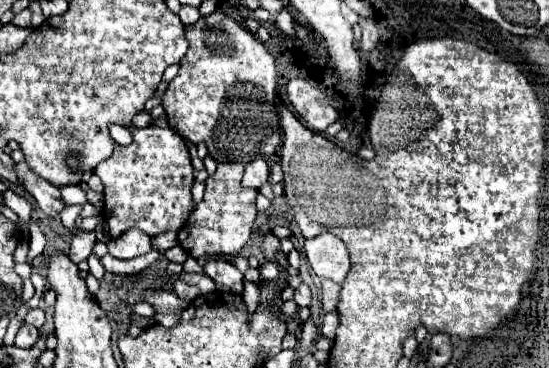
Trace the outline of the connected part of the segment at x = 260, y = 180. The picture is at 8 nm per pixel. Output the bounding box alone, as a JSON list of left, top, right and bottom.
[243,158,269,188]

